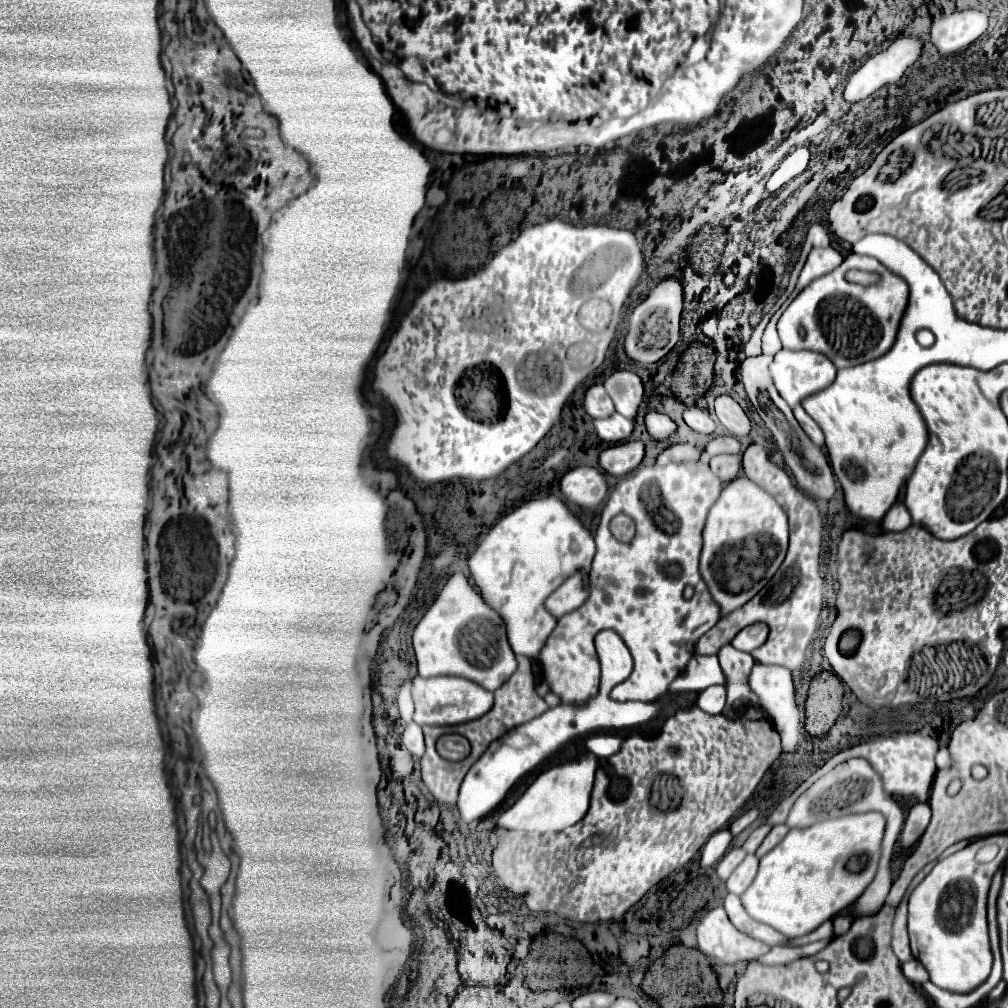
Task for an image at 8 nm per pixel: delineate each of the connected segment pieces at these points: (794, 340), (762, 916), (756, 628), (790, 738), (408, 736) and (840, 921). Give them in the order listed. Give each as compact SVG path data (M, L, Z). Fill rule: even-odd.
M849 254L839 268L835 268L829 276L813 280L787 306L777 324L779 338L783 342L783 348L789 350L807 348L821 352L829 356L829 360L833 360L837 368L857 366L883 356L893 346L899 320L905 312L907 296L909 296L907 284L899 276L893 276L893 272L889 272L881 262L869 256ZM851 268L863 272L875 272L879 274L879 282L873 286L849 284L845 280L845 272ZM801 328L805 330L805 336L799 334Z
M879 812L849 814L817 822L805 830L789 830L787 836L761 858L759 874L741 896L745 910L757 922L769 924L787 938L797 938L819 928L827 918L849 908L875 878L885 818ZM853 856L865 856L865 868L853 874L847 864Z
M751 624L733 638L731 646L735 646L741 652L753 652L767 640L767 634L769 634L769 628L765 624Z
M755 662L749 674L749 688L757 694L761 708L775 720L777 732L781 734L781 746L783 752L793 752L797 746L797 728L799 728L799 710L795 700L795 686L791 680L791 672L781 666L765 666Z
M415 722L407 724L405 726L405 732L403 732L403 744L407 746L407 750L421 758L423 752L425 752L425 744L423 744L423 732L421 732L421 726L417 726Z
M847 914L835 917L833 921L833 938L845 934L851 927L851 920L853 922L853 917Z

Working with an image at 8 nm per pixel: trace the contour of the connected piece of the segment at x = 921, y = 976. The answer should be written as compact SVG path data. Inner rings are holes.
M909 960L903 964L903 974L913 982L913 984L923 984L929 980L929 974L925 970L925 966L917 960Z

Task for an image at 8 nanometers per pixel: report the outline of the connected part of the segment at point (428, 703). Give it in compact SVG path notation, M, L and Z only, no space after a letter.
M437 676L437 678L421 678L413 680L413 700L415 700L415 716L417 724L429 726L445 726L445 724L463 724L475 720L489 712L493 706L493 692L485 690L481 684L459 678L459 676Z

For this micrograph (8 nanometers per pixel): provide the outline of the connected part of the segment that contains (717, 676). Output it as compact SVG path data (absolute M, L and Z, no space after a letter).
M693 656L687 668L669 684L669 692L701 692L713 684L725 686L723 670L719 668L717 656Z

